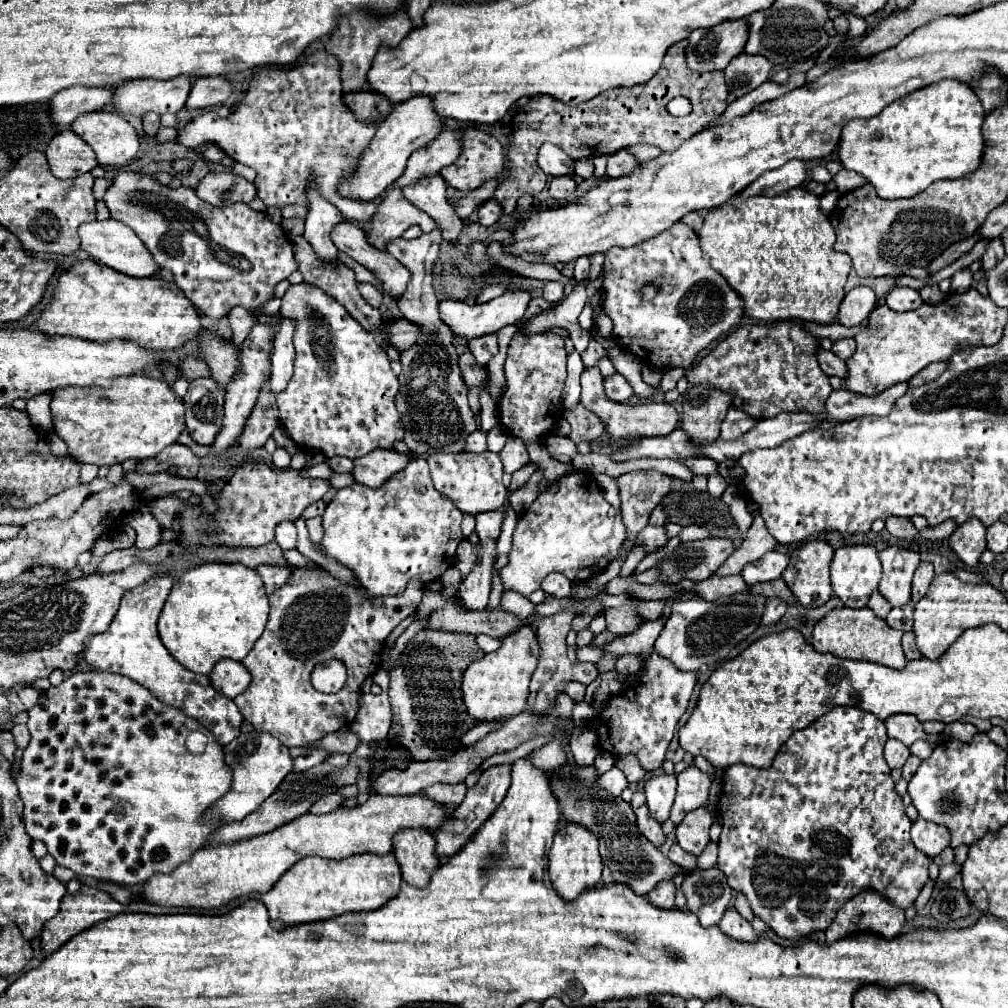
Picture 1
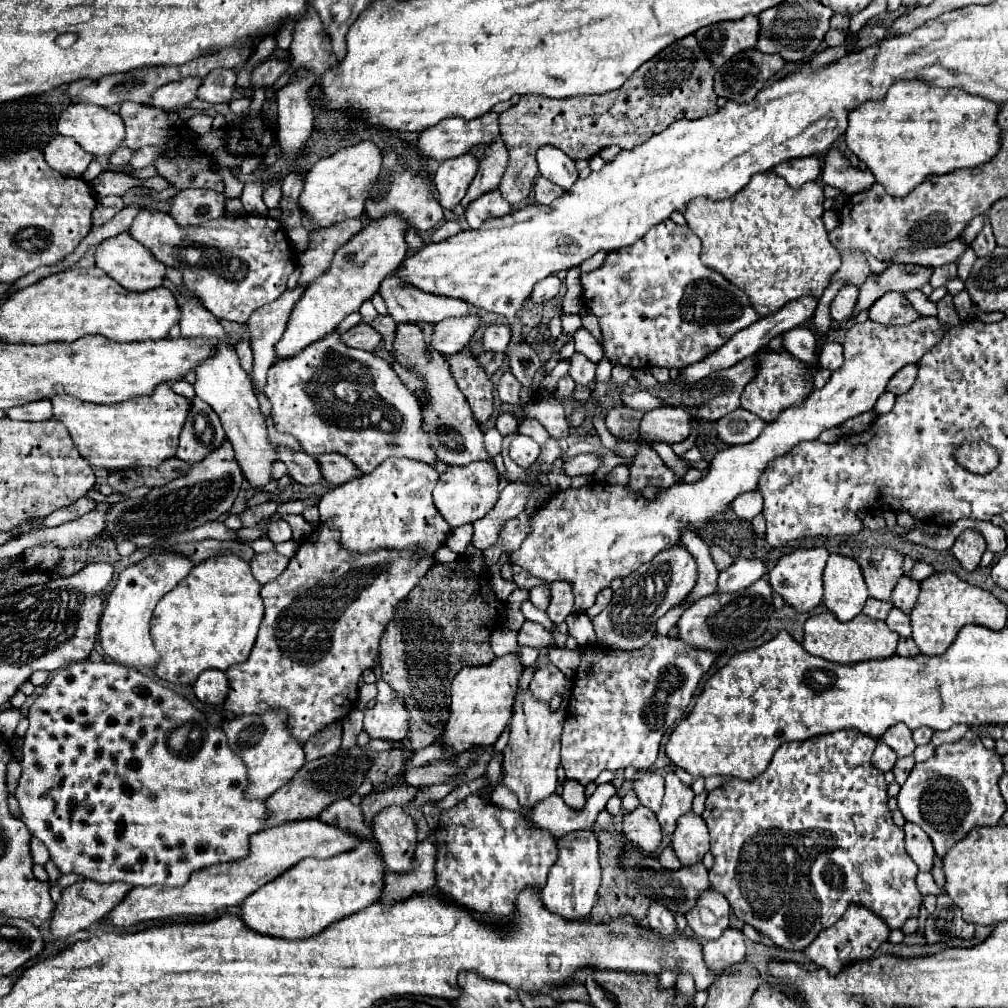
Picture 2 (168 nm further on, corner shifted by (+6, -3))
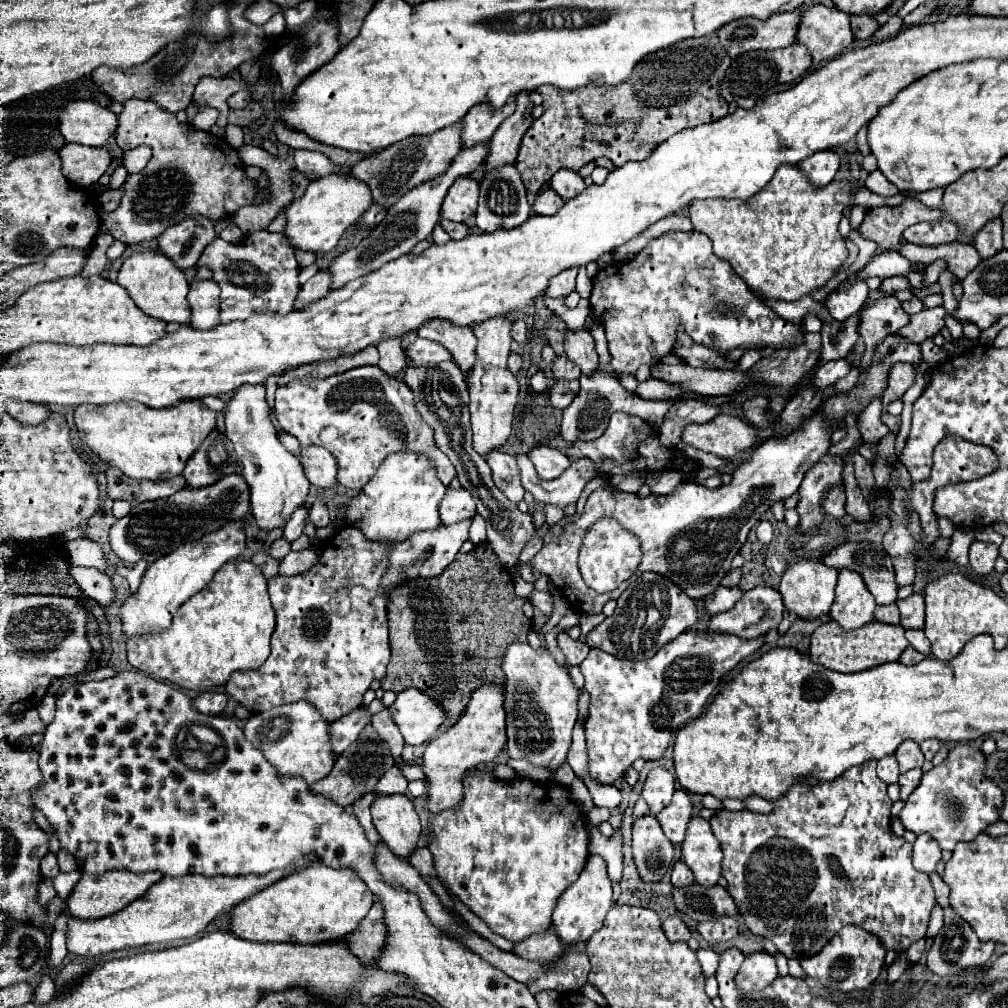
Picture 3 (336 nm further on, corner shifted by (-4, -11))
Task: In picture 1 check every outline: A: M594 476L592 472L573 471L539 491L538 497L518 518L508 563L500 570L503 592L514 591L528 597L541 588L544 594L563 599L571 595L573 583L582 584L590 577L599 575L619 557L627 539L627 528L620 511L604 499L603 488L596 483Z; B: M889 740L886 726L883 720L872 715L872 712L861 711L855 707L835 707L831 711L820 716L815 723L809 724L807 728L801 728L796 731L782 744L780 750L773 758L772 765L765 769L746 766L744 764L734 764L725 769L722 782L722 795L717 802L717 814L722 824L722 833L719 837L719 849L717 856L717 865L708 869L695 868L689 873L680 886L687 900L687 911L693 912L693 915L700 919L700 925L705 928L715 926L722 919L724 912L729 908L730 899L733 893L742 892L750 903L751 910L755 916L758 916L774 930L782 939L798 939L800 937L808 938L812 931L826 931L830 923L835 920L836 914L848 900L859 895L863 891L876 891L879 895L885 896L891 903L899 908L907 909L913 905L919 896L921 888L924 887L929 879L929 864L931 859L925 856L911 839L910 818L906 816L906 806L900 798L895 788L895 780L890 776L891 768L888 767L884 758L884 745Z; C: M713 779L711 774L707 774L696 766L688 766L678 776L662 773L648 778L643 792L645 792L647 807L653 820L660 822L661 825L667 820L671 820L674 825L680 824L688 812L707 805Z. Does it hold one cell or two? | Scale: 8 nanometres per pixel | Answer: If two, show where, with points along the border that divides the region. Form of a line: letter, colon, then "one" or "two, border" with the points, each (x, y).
A: two, border (572, 583), (561, 571), (557, 570), (552, 571), (541, 582), (541, 587)
B: two, border (717, 865), (727, 878), (728, 885), (734, 891)
C: two, border (677, 776), (676, 790), (669, 819)

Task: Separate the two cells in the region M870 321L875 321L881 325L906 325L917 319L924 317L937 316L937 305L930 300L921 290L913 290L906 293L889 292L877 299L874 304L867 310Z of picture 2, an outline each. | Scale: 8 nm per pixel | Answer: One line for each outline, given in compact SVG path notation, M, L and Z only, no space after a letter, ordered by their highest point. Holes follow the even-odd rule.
M913 290L903 293L904 297L910 301L914 309L924 317L937 316L937 305L930 300L921 290Z
M899 292L882 295L867 312L870 321L881 325L906 325L923 316L914 309L904 294Z

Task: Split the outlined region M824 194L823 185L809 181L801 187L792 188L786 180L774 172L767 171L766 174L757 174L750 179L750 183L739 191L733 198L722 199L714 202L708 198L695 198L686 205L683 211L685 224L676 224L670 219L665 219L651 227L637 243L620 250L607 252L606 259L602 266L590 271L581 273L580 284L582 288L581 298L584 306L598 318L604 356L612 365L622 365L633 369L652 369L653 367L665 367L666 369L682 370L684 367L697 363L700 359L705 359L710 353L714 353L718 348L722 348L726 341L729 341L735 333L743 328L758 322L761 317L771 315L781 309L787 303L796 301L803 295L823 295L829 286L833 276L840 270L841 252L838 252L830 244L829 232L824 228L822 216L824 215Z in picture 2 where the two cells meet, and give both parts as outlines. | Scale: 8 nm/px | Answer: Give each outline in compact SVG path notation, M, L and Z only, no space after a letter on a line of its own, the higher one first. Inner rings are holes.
M767 171L766 174L754 175L733 198L717 202L708 198L692 199L683 214L687 227L700 238L702 263L745 291L751 307L764 317L800 296L820 297L840 270L841 252L830 244L829 232L822 222L825 199L823 185L817 182L809 181L801 187L792 188L780 175Z
M665 219L651 227L637 243L620 250L607 252L606 259L602 266L590 271L590 273L581 273L580 284L582 288L581 298L584 306L589 309L598 318L601 334L604 356L612 365L622 365L623 367L633 369L652 369L653 367L665 367L666 369L682 370L684 367L697 363L700 359L705 359L710 353L714 353L718 348L722 348L726 341L729 341L735 333L743 328L753 325L761 319L754 307L751 307L750 299L745 291L740 290L737 285L730 283L724 275L721 275L715 269L704 265L700 258L701 242L700 238L687 227L686 224L676 224L670 219Z

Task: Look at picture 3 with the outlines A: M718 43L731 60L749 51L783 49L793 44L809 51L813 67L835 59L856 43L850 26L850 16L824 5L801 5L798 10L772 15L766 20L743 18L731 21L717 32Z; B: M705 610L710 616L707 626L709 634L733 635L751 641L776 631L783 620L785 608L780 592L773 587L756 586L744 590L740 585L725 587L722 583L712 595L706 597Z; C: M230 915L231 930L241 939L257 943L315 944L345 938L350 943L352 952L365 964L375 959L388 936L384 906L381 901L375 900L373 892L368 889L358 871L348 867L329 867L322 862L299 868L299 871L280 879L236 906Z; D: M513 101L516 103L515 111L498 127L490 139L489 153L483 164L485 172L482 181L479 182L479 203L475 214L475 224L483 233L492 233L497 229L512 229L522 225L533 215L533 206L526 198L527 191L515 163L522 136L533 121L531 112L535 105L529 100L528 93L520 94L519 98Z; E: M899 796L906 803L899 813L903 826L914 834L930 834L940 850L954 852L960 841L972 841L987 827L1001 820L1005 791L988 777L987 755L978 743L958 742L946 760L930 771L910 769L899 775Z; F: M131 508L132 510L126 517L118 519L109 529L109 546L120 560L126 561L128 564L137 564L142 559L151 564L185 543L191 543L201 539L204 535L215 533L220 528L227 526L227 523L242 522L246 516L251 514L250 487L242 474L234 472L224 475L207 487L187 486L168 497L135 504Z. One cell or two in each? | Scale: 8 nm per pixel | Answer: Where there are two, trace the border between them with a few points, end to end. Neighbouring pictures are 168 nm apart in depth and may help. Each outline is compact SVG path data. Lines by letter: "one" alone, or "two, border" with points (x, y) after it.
A: two, border (798, 10), (799, 18), (796, 22), (793, 43)
B: two, border (745, 590), (740, 598), (729, 608), (710, 616)
C: two, border (375, 900), (358, 926), (344, 937)
D: two, border (514, 166), (501, 166), (498, 169), (485, 172)
E: two, border (923, 772), (919, 782), (905, 802)
F: one

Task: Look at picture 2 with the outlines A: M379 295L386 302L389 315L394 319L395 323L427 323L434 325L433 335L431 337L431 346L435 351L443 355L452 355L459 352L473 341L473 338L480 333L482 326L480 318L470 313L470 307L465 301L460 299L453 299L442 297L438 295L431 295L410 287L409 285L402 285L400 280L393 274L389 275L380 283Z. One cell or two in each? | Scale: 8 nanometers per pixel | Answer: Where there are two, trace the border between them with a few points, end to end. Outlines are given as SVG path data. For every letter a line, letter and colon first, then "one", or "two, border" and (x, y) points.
A: two, border (469, 314), (461, 317), (444, 318), (435, 326)

